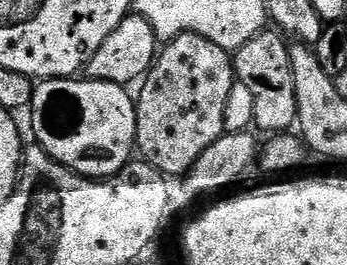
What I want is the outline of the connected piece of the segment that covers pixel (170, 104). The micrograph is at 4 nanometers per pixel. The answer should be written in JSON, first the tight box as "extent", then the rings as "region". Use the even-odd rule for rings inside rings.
{"extent":[135,34,236,176],"region":[[[182,34],[170,39],[160,49],[154,66],[138,87],[135,144],[138,153],[143,153],[140,154],[142,161],[148,162],[164,176],[185,176],[195,169],[203,153],[225,132],[225,104],[229,101],[229,92],[233,92],[236,80],[232,55],[225,48],[213,44],[213,40],[200,34]]]}

